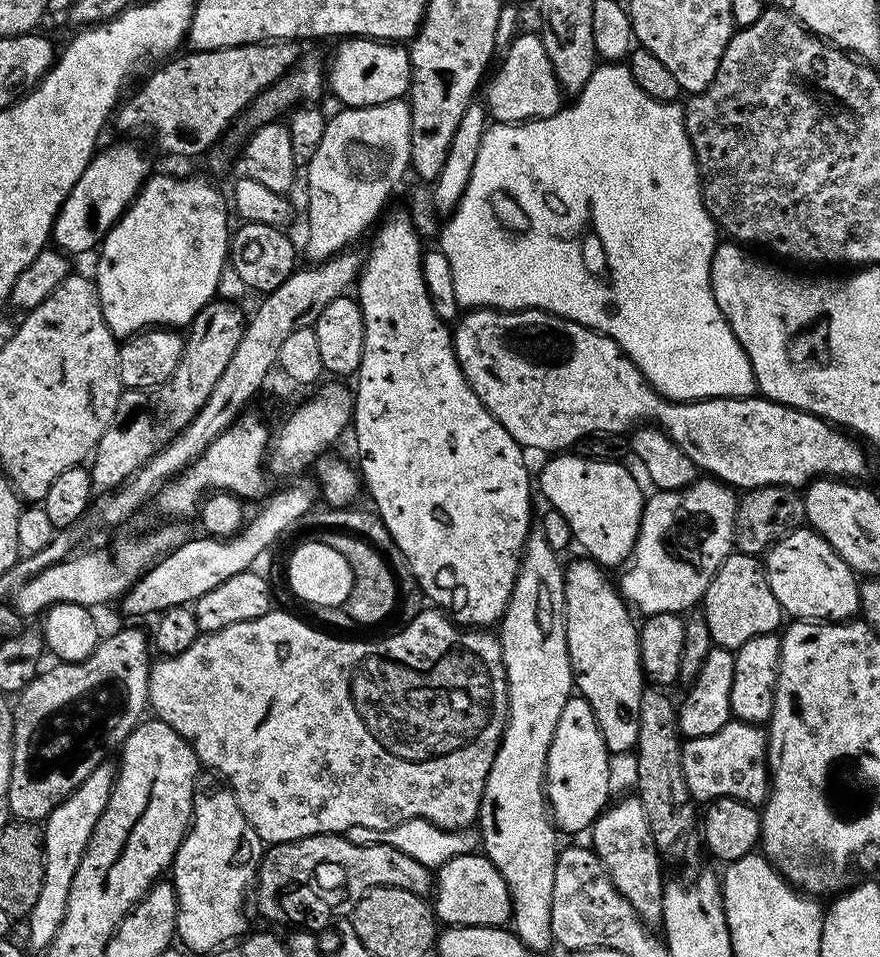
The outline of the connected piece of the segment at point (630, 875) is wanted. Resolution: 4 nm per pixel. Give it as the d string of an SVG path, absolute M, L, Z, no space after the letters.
M631 794L625 800L604 809L590 827L590 847L602 858L605 872L614 886L630 902L640 919L649 926L659 925L664 919L664 885L666 876L660 873L661 853L650 834L650 822L646 822L646 810L642 810L639 795Z

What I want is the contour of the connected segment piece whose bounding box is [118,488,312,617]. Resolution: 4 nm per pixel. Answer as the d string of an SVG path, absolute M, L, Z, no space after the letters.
M286 488L276 493L264 506L264 509L256 517L249 519L244 527L235 536L227 540L217 540L207 534L200 534L197 540L185 539L183 544L173 548L171 552L164 553L150 567L141 573L139 579L128 588L120 597L118 607L128 616L152 616L170 610L195 605L202 594L210 594L214 586L226 582L226 578L234 578L234 574L242 574L253 567L252 564L283 532L288 532L304 515L312 508L312 492L308 488Z

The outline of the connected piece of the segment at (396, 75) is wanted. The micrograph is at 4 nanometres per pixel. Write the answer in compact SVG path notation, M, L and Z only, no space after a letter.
M348 38L326 68L326 84L344 108L369 108L403 100L412 86L412 63L408 48L400 42L371 38Z

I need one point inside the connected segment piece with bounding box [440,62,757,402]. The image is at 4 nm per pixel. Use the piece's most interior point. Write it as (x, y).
(595, 214)

